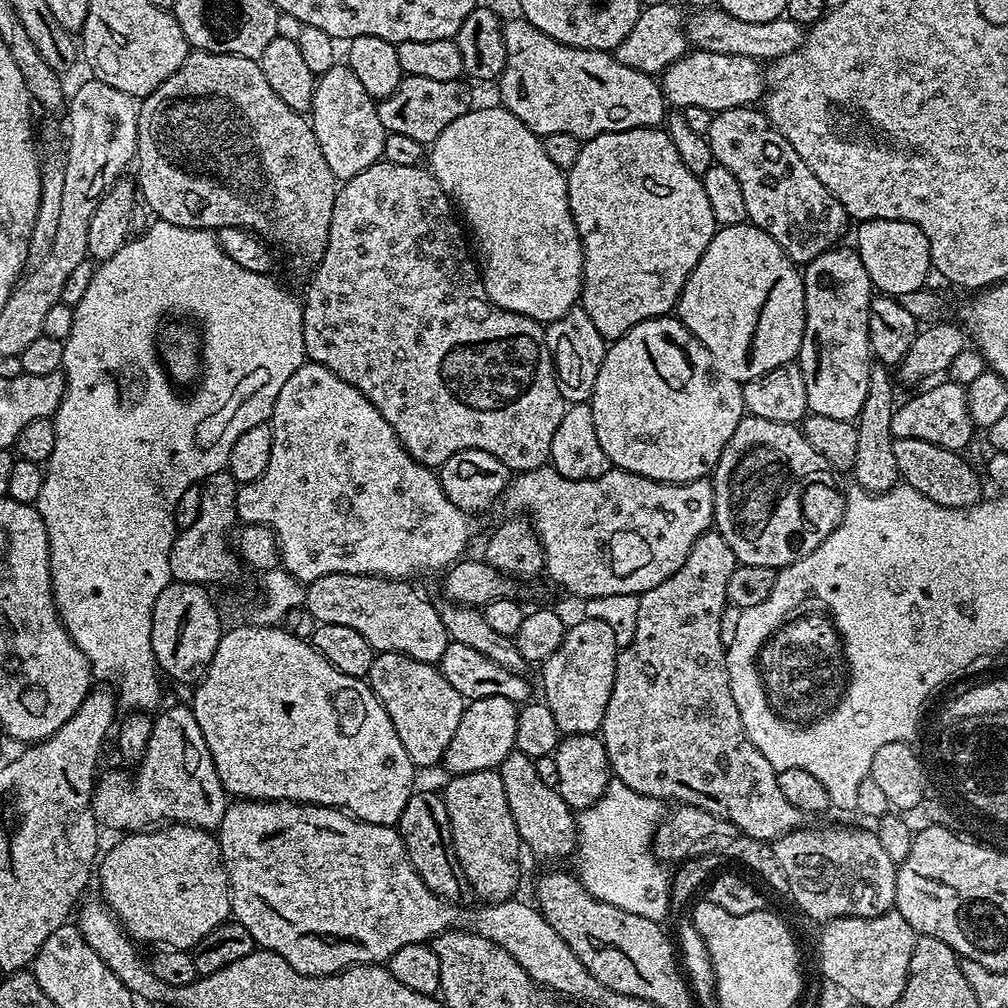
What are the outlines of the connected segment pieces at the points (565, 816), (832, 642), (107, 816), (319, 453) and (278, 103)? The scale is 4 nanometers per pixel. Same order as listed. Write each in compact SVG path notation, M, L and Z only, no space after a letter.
M513 750L500 763L498 771L502 786L506 786L506 802L510 802L510 814L514 814L514 826L518 826L523 847L548 860L556 860L559 856L571 857L575 853L578 839L576 816L559 792L538 778L535 759Z
M823 615L820 616L812 616L809 620L800 620L797 624L785 623L783 627L773 633L771 639L761 649L758 659L765 691L769 694L768 705L777 709L779 707L777 698L803 696L806 701L812 702L812 710L807 717L809 721L819 720L831 708L835 708L840 697L844 695L846 687L840 680L812 680L812 676L810 676L814 672L820 672L820 668L814 670L814 666L818 666L818 664L814 664L816 662L814 658L818 658L818 662L826 662L830 656L838 654L836 652L838 646L844 646L835 624L831 619L825 618Z
M187 703L176 704L168 708L152 722L150 742L144 751L144 757L138 761L136 781L131 784L124 772L112 772L109 776L101 775L92 791L92 813L96 815L97 825L108 828L128 828L129 833L151 829L153 826L168 824L189 824L195 828L219 829L222 818L226 814L230 797L224 791L218 778L218 770L214 766L214 758L210 754L210 746L206 746L206 738L202 738L202 726L198 726L198 718L194 718L191 707Z
M306 362L286 378L286 386L278 390L278 398L274 402L272 417L272 445L270 446L270 462L266 462L266 470L262 470L262 478L249 484L239 485L236 500L236 515L245 525L264 524L276 536L279 544L279 563L287 572L307 586L326 574L354 574L355 576L387 576L389 580L408 580L419 572L432 572L435 568L447 569L465 555L468 539L472 536L472 524L469 513L454 506L450 498L442 490L439 475L433 469L420 464L400 445L399 438L394 434L390 422L378 414L378 410L350 382L338 378L326 366Z
M189 51L188 57L182 62L177 72L170 74L170 78L166 78L166 82L162 82L158 90L154 90L149 96L139 101L136 121L138 122L138 142L136 143L138 163L135 165L135 168L137 167L135 179L138 181L139 195L143 203L144 200L148 203L149 210L154 214L153 217L171 224L183 224L205 230L219 230L224 227L246 228L265 241L271 242L277 249L278 247L285 248L294 259L301 260L304 264L315 266L320 263L330 234L330 218L334 214L334 198L338 191L338 179L331 172L330 166L326 164L309 117L290 110L290 106L286 106L286 102L282 102L282 98L274 94L270 82L266 82L266 74L262 74L257 61L234 54Z

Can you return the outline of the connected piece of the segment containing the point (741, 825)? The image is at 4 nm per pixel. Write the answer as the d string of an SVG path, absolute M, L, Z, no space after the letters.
M709 530L700 535L698 542L694 542L686 562L682 562L680 569L674 574L670 574L670 578L666 578L666 582L658 582L658 586L639 593L638 626L634 629L634 638L619 649L616 657L614 690L610 694L610 702L606 702L606 714L600 723L600 732L615 779L621 780L638 794L653 796L654 799L661 802L676 800L675 802L679 802L681 805L701 808L703 811L708 811L710 815L731 823L737 833L761 842L775 842L781 836L787 836L788 832L800 828L805 823L806 816L794 806L790 806L786 794L782 794L782 786L778 786L776 768L770 766L770 762L766 762L762 758L758 746L754 746L754 742L750 742L750 738L742 726L742 714L738 714L734 694L730 694L730 679L726 664L727 654L721 639L721 619L725 605L728 604L726 582L730 582L730 574L734 574L737 567L734 550L730 550L730 546L726 546L726 538L722 538L722 534L718 531Z

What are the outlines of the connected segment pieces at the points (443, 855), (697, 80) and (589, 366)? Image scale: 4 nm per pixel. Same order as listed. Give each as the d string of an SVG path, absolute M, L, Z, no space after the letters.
M416 790L406 802L406 810L402 810L398 831L410 854L410 862L414 870L418 870L422 882L426 882L426 886L433 894L452 902L457 899L455 896L460 892L462 876L454 859L449 837L446 835L449 826L450 818L446 814L443 795L439 791Z
M689 50L662 74L662 87L665 101L673 109L702 106L702 110L710 110L715 114L722 110L755 105L765 95L766 72L761 61L754 58Z
M577 306L562 319L545 327L548 348L552 352L556 376L559 380L559 392L565 403L587 403L593 394L594 385L601 370L602 360L607 352L607 341L599 334L594 322L583 308Z

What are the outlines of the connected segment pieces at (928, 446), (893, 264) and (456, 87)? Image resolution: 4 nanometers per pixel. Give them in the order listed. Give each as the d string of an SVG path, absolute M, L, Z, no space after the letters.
M894 438L892 445L894 458L898 459L901 481L918 490L924 497L950 510L971 507L979 501L982 493L978 476L961 453L918 438Z
M865 220L856 232L854 247L870 274L877 293L899 297L928 284L928 272L933 271L932 255L926 234L917 224L901 220Z
M405 76L394 94L384 97L377 103L378 118L388 132L406 134L406 138L414 138L414 142L430 146L454 122L454 118L462 118L473 107L474 101L468 97L468 88L463 79L450 82L434 82L434 78L418 78Z

